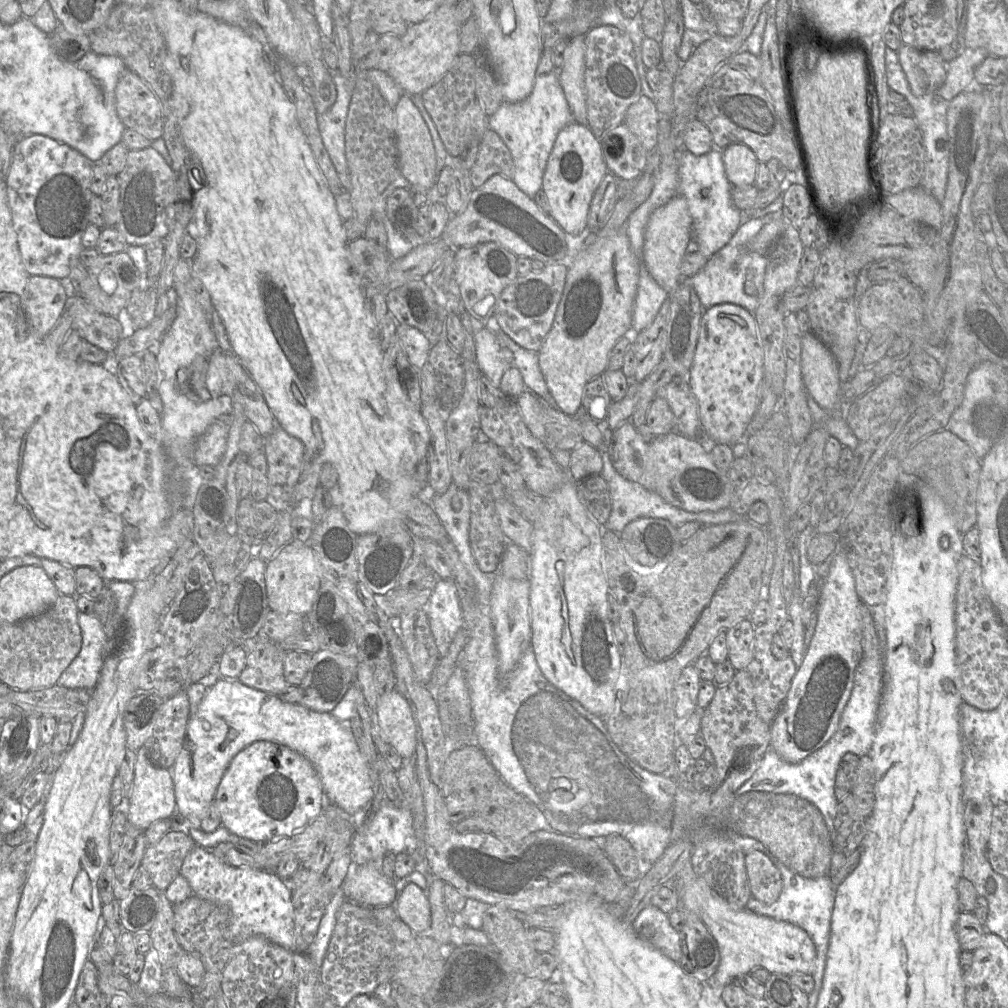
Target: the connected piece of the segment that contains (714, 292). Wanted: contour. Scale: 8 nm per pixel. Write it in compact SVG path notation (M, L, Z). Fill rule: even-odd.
M777 211L761 218L753 218L745 221L740 225L731 240L708 259L706 265L699 273L691 278L683 278L681 283L689 284L694 288L704 309L718 304L732 303L754 313L764 294L767 258L765 255L756 252L745 252L744 249L747 243L754 238L766 224L782 217L782 211ZM750 270L755 271L753 282L756 294L754 295L747 294L744 289L747 274Z

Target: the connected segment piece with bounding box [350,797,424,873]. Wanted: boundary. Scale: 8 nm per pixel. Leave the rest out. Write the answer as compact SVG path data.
M386 797L382 799L375 813L357 828L350 848L352 861L357 865L380 862L387 853L407 853L415 860L415 870L423 873L424 861L418 850L411 810L408 805L401 808L395 807Z

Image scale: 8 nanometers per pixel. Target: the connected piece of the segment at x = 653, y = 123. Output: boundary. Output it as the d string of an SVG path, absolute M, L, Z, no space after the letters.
M642 94L628 107L623 123L638 137L645 151L650 153L656 149L658 121L656 104Z

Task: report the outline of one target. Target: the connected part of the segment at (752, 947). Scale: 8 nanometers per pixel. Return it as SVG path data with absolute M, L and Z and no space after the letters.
M697 876L684 885L679 900L686 910L700 917L718 944L720 963L712 979L717 986L736 983L738 977L757 967L784 975L814 973L817 950L810 935L799 926L758 915L746 908L735 908Z

